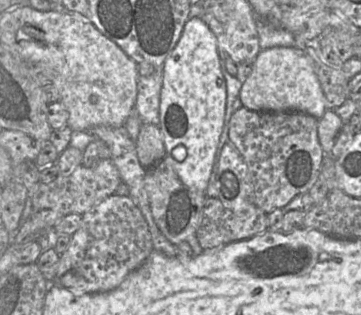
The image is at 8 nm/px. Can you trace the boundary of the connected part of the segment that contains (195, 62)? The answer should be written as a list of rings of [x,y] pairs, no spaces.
[[[196,17],[186,22],[179,41],[163,64],[158,127],[166,157],[175,147],[185,147],[185,158],[182,161],[171,158],[171,164],[183,184],[200,192],[207,189],[224,127],[227,90],[221,65],[215,34]]]

